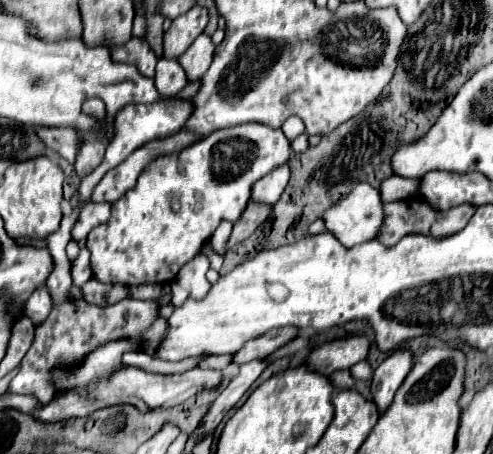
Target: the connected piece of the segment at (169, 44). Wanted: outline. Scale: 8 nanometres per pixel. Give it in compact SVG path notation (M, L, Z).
M196 5L196 9L190 9L184 13L184 17L176 17L172 21L172 27L164 33L164 57L176 59L188 45L206 29L208 25L208 9Z

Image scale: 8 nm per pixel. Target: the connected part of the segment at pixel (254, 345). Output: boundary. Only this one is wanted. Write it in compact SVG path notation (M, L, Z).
M292 327L270 329L268 333L252 339L252 341L246 341L246 343L242 345L242 349L238 349L238 351L232 355L232 363L242 365L242 363L248 363L248 361L252 361L252 359L256 359L256 357L272 355L274 351L278 351L280 347L284 347L286 343L290 343L296 335L298 335L298 329L292 329Z

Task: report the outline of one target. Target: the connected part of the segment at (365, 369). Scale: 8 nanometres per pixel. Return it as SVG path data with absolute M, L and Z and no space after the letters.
M360 361L360 363L356 363L356 365L350 369L350 373L352 373L354 379L362 379L362 381L366 381L366 379L372 377L372 367L370 367L368 361Z

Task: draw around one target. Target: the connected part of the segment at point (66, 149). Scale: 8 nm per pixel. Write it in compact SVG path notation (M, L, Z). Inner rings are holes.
M34 127L36 135L40 141L54 151L58 157L64 157L66 161L76 159L76 149L78 149L78 137L76 131L70 127Z

